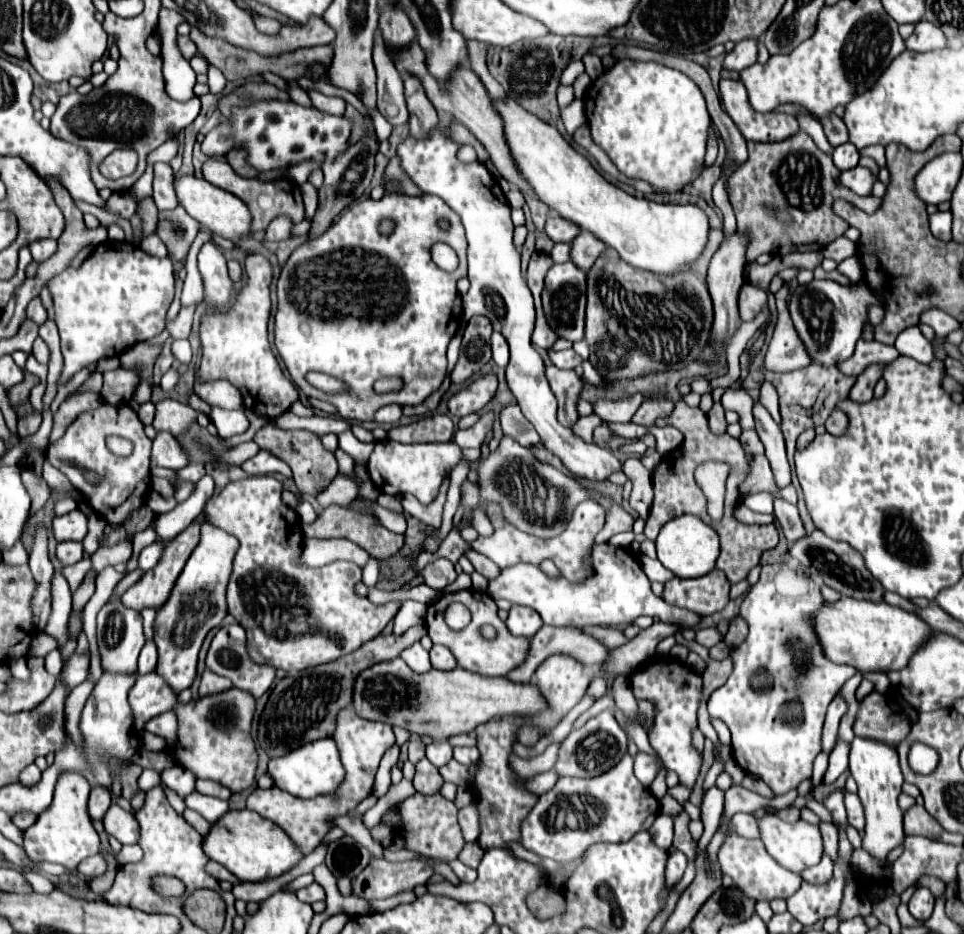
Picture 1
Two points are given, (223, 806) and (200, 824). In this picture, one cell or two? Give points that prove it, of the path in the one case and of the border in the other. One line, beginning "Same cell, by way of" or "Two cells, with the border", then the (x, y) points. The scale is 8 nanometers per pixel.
Two cells, with the border (188, 808), (192, 809), (193, 811), (196, 811), (198, 814), (201, 814), (208, 822), (211, 822), (212, 824)

